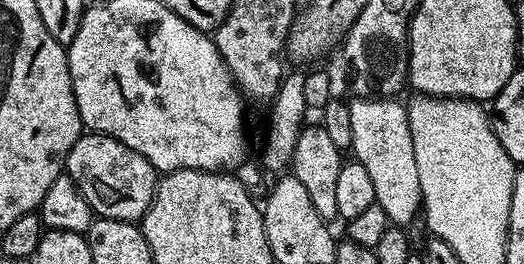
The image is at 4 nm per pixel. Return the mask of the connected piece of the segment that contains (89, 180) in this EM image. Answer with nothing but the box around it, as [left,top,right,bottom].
[66,132,158,223]

